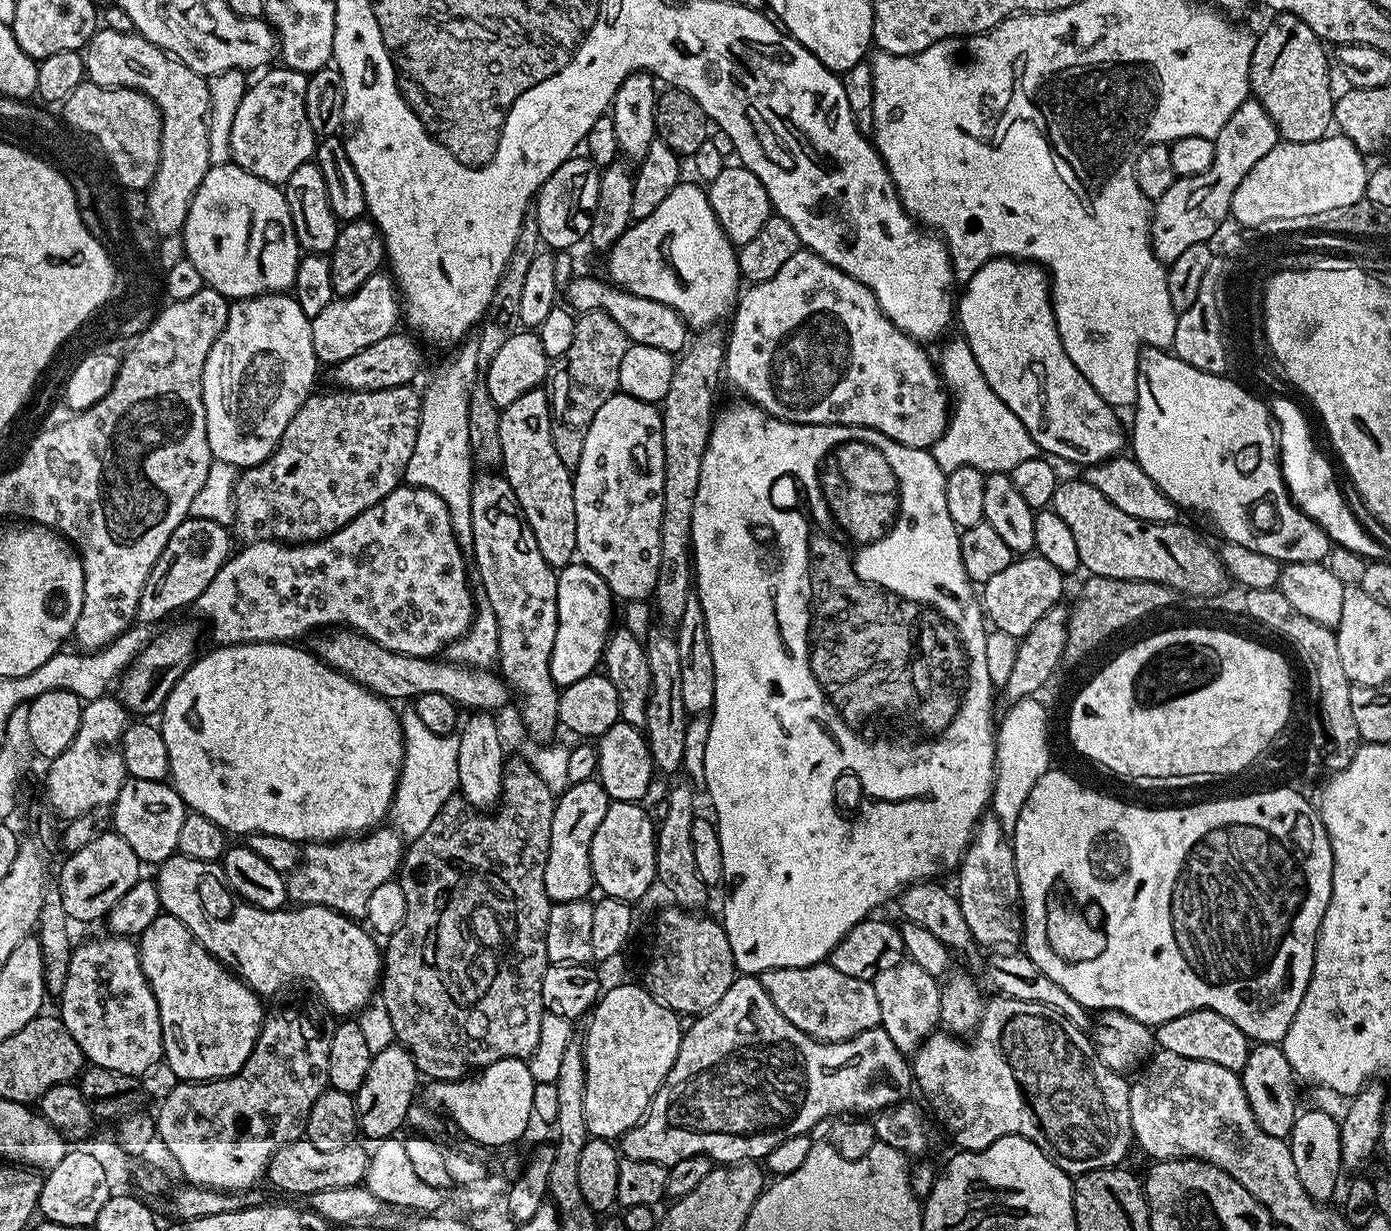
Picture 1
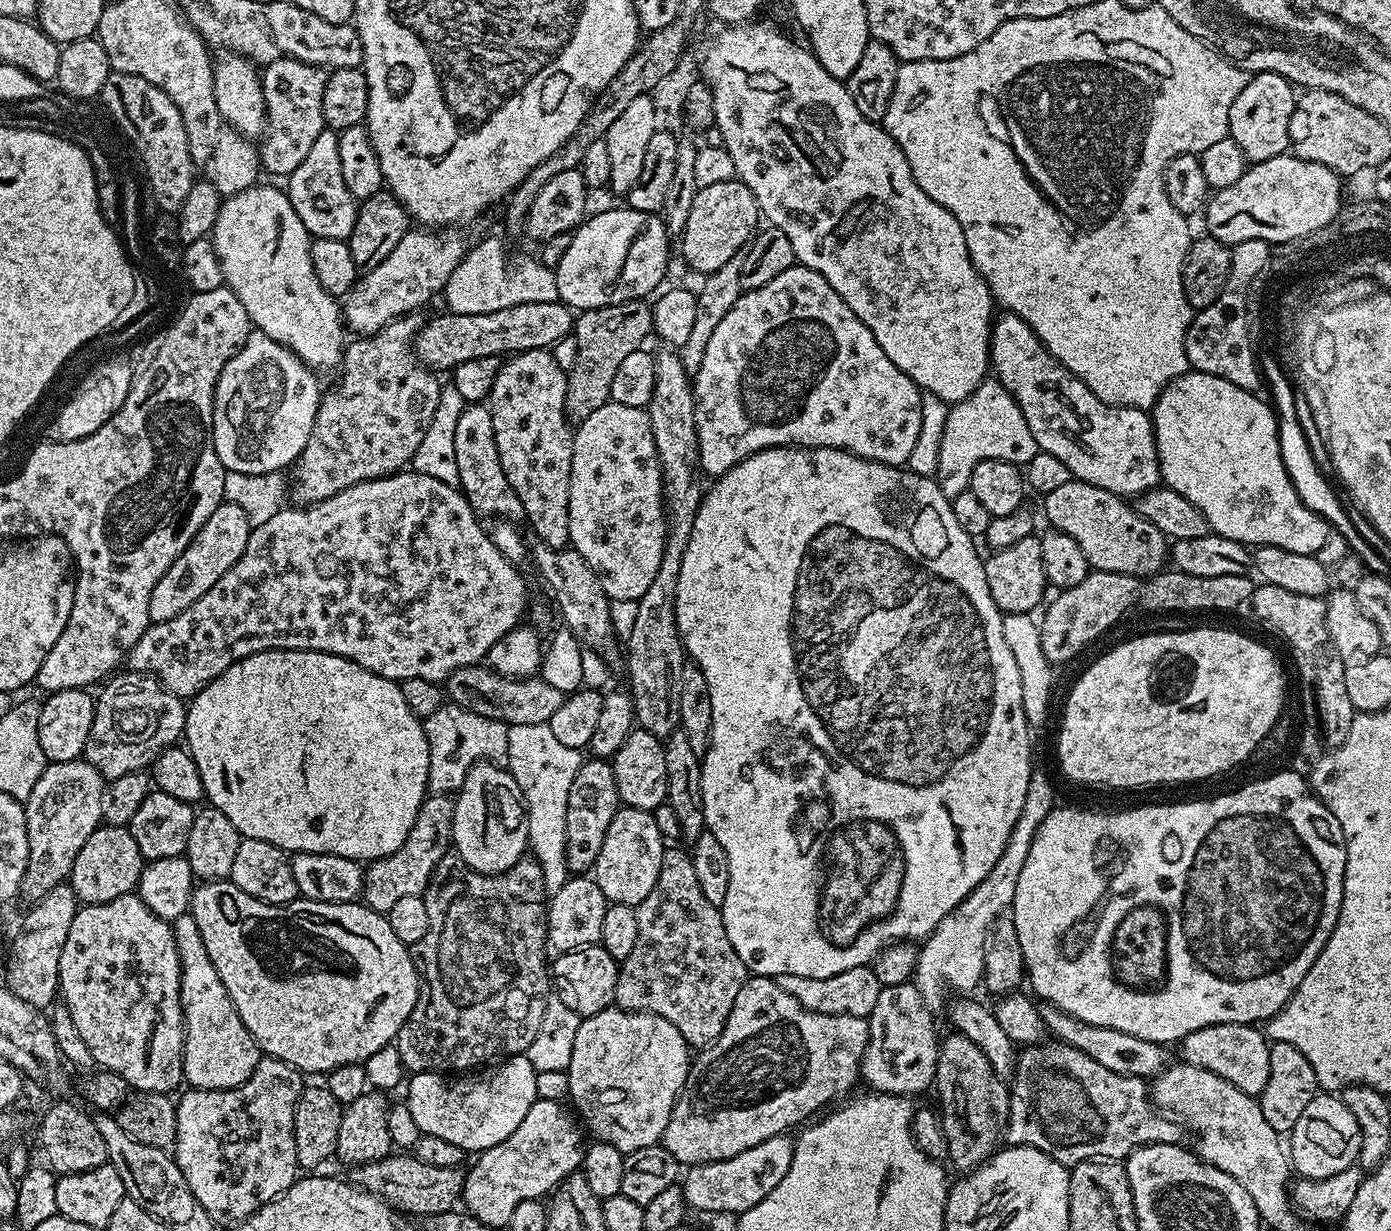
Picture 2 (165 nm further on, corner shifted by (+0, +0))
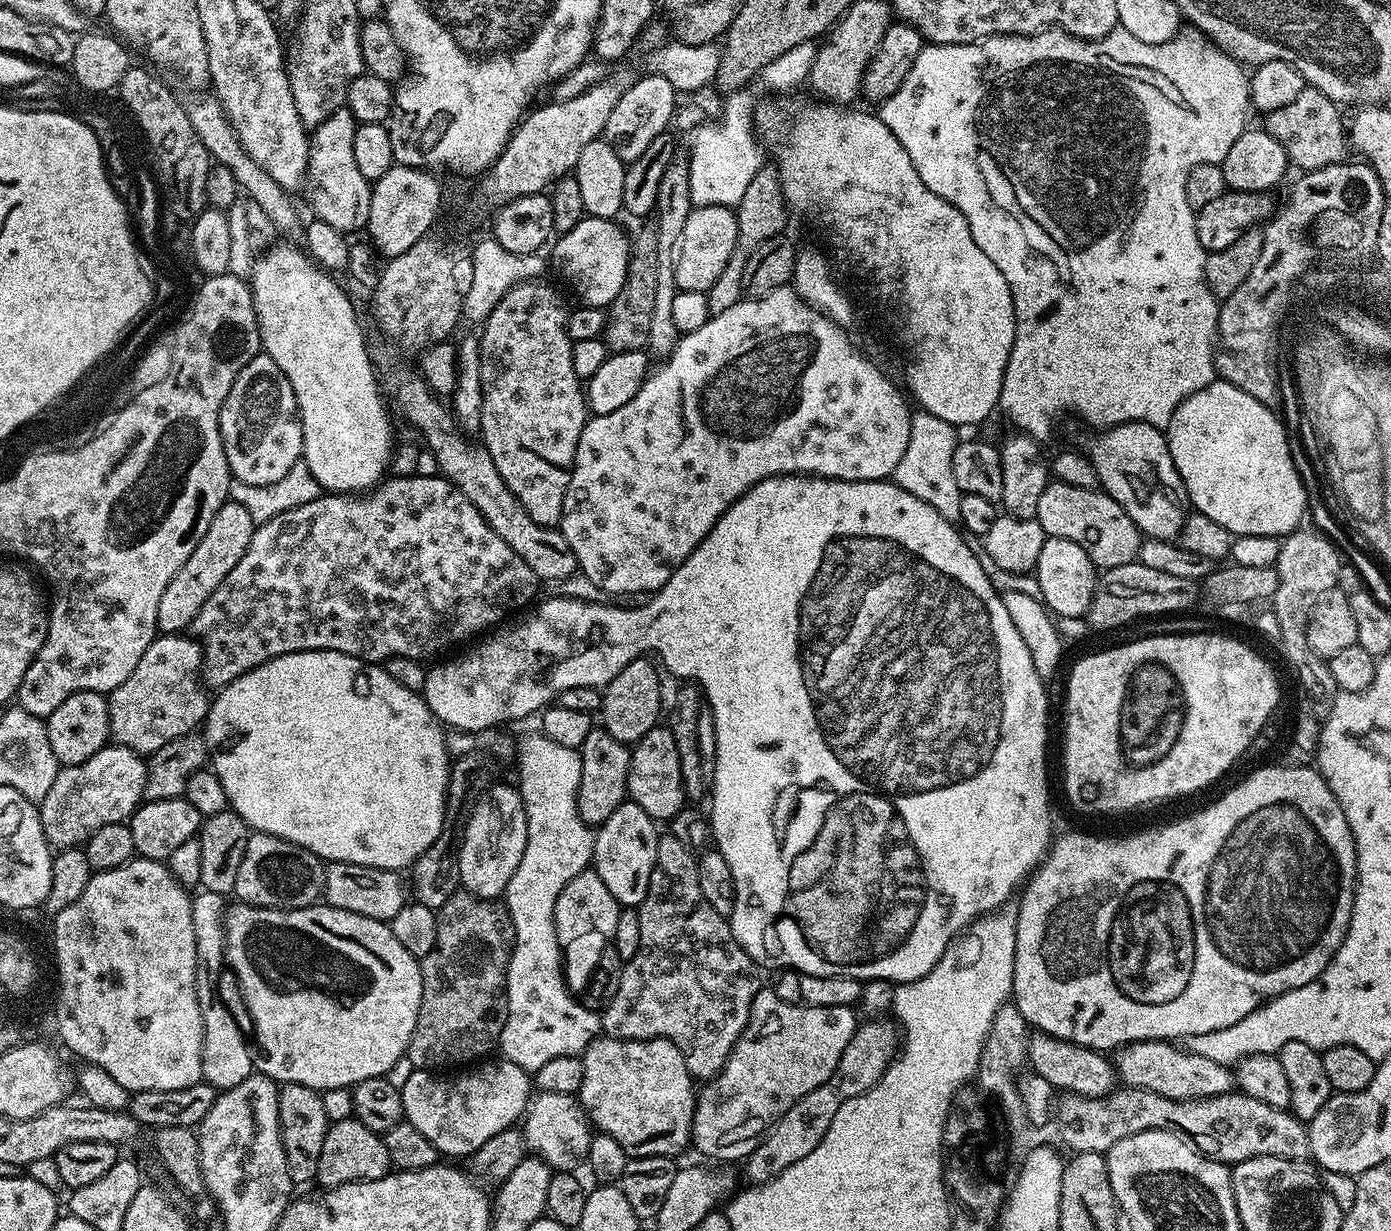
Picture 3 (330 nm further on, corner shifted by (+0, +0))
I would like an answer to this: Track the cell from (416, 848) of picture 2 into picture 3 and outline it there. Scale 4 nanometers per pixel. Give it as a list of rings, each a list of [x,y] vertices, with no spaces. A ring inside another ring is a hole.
[[[461,755],[451,765],[448,778],[448,806],[446,809],[446,823],[440,831],[440,837],[433,842],[430,850],[422,854],[410,869],[410,888],[415,899],[426,907],[439,910],[461,887],[459,876],[459,850],[464,836],[464,828],[468,818],[472,815],[473,805],[478,800],[476,791],[480,788],[480,764],[475,755]],[[457,762],[457,764],[456,764]],[[416,891],[416,892],[415,892]]]

